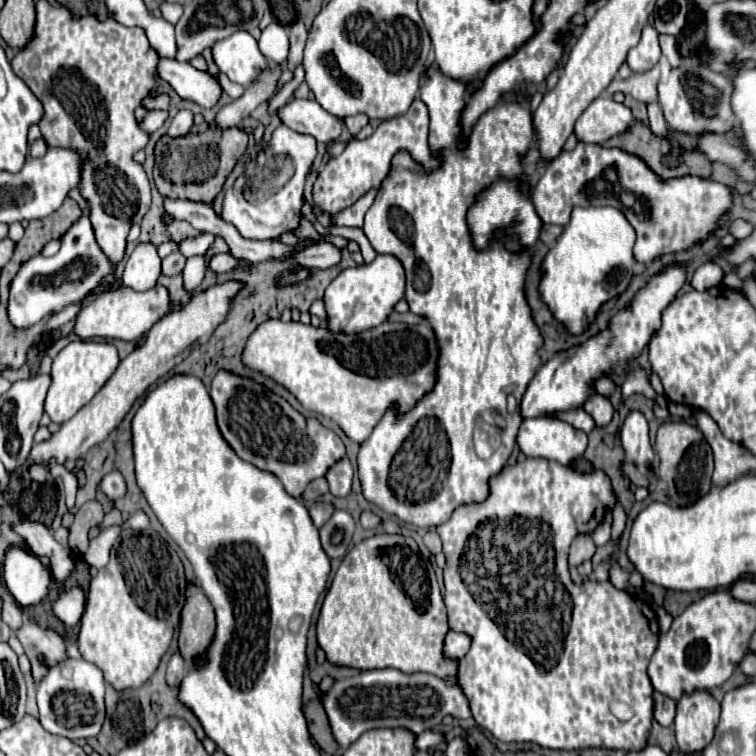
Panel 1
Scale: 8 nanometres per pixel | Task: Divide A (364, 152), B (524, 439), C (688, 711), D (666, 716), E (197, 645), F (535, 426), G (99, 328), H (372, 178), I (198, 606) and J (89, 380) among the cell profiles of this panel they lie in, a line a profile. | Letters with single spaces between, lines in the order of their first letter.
A H
B F
C
D
E I
G
J

